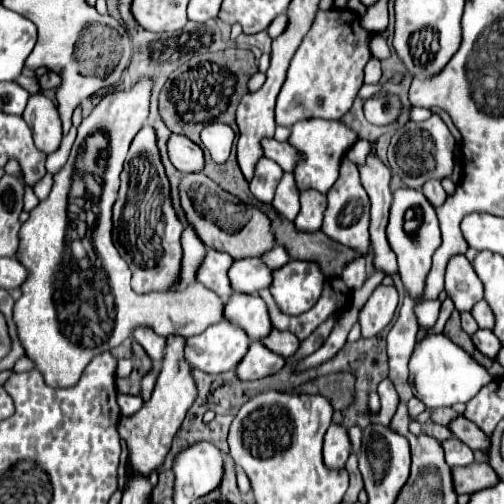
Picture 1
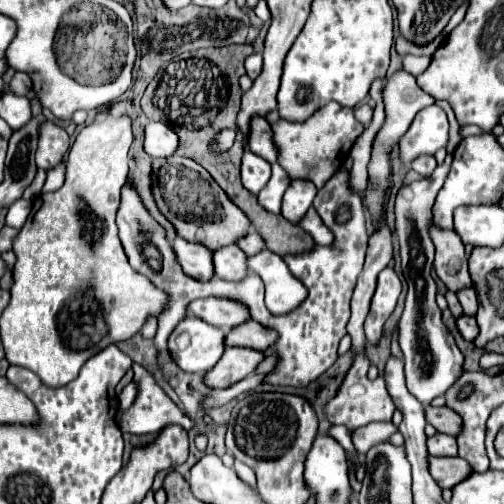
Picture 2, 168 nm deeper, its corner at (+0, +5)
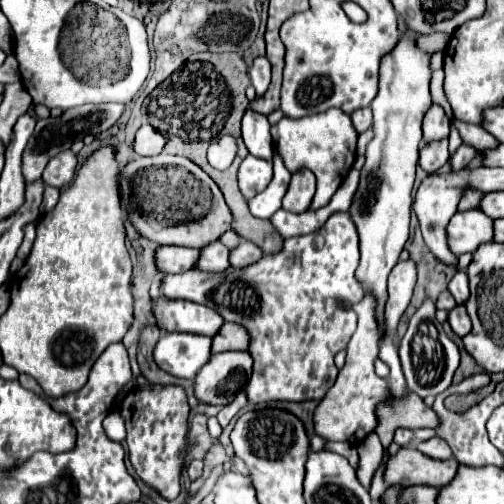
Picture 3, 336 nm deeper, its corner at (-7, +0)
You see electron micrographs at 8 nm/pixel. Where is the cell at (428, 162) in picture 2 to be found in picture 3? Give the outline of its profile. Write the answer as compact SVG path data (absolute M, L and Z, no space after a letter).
M448 139L436 143L436 145L422 145L420 147L420 161L418 165L428 173L436 173L444 163L448 163Z

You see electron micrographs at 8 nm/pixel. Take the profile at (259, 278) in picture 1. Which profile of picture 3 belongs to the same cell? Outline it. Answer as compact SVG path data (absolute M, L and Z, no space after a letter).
M220 241L216 245L208 245L208 249L202 249L200 265L198 269L208 273L224 273L230 269L230 249L224 247Z

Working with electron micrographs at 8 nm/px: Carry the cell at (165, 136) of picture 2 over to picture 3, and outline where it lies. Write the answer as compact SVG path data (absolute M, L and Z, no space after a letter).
M142 125L136 133L136 141L134 141L134 151L140 157L154 157L160 155L164 149L166 139L152 127L152 125Z

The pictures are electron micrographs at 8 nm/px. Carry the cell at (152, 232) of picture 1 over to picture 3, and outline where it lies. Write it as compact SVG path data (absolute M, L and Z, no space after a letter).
M334 213L320 231L286 239L280 253L266 255L264 261L258 261L248 269L230 269L228 273L208 273L198 269L180 274L162 273L160 289L162 297L206 305L210 309L216 309L226 321L240 323L248 329L248 333L252 333L252 345L248 349L254 359L254 373L248 383L250 403L264 403L274 399L322 399L338 377L334 357L338 351L346 349L356 329L356 313L344 305L356 305L362 299L362 283L356 279L356 269L360 263L358 245L358 231L350 213Z

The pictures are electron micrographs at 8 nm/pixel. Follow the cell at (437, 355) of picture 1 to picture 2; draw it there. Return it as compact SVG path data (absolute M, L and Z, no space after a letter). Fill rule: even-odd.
M447 154L445 162L439 164L433 172L433 176L423 178L419 182L411 182L403 186L397 194L395 200L395 216L397 216L397 236L401 244L401 266L403 266L403 276L407 280L409 292L405 300L405 310L399 320L399 346L403 352L403 362L405 362L405 380L407 380L407 390L423 404L431 404L433 398L443 396L445 390L461 376L463 372L463 354L459 352L453 336L445 328L441 320L441 310L435 304L435 280L431 278L431 268L433 268L433 242L429 238L429 222L431 222L431 208L435 202L437 192L441 190L449 168L451 168L453 156ZM421 354L421 362L415 362L415 356Z

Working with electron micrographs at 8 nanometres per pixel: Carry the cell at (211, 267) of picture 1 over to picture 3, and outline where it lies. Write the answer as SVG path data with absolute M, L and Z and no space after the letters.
M160 247L156 251L158 257L158 269L164 273L184 273L190 269L196 269L196 263L200 259L198 249L188 249L188 247Z

